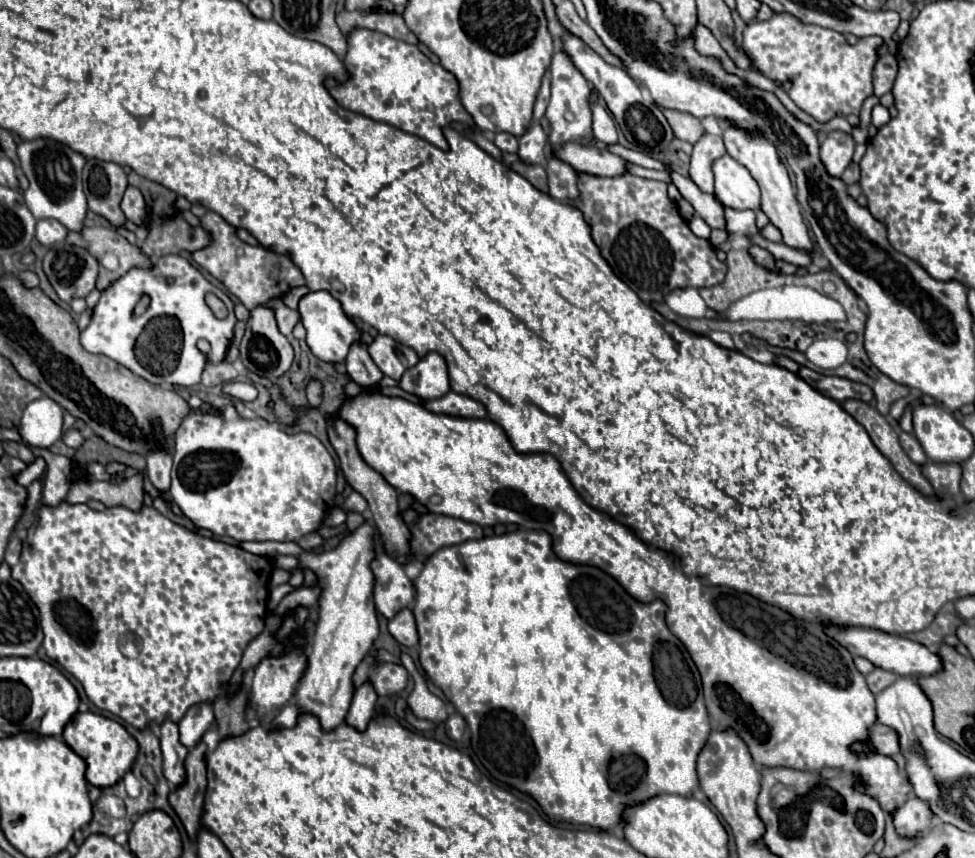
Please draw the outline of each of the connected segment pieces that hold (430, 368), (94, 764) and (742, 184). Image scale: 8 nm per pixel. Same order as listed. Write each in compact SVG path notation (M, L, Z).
M430 352L414 368L408 368L400 380L400 388L418 398L440 398L450 390L446 362L440 354Z
M78 712L68 726L64 728L64 740L66 744L84 758L86 762L86 780L92 786L106 788L122 780L122 776L132 768L136 756L138 756L138 744L136 740L120 726L116 720L106 718L94 712Z
M724 154L714 164L714 196L716 200L732 210L760 210L760 188L750 172Z

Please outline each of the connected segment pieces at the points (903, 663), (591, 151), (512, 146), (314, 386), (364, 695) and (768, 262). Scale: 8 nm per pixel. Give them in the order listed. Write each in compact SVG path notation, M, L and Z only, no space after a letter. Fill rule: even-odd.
M830 626L826 628L826 632L840 644L844 644L844 648L848 648L854 656L862 656L868 658L874 666L890 670L894 674L900 676L932 676L936 672L942 670L942 658L934 652L930 652L926 646L902 638L902 636L892 636L880 630L872 630L872 628L838 628L838 626Z
M568 142L564 148L560 148L556 152L556 156L560 156L560 160L572 164L578 172L586 172L586 174L594 174L594 176L628 174L624 158L620 158L608 150L594 148L594 146L580 146L580 144Z
M500 132L494 136L494 144L502 150L502 152L516 152L518 148L518 138L516 136L508 136L506 132Z
M312 380L308 384L308 388L306 388L306 394L308 394L308 404L312 408L318 408L320 402L322 402L322 384L316 382L316 380Z
M362 684L356 692L354 692L354 698L352 698L352 704L350 704L350 710L346 714L346 724L356 728L358 732L364 732L366 726L370 724L370 720L374 718L374 710L376 710L376 692L372 688L372 684Z
M750 246L752 256L756 256L758 264L764 264L764 268L774 268L774 256L768 250L762 250L758 246Z

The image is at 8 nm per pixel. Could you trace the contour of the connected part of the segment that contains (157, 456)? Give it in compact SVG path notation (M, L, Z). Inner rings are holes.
M150 450L146 452L146 464L148 464L146 466L148 480L160 490L168 490L172 454L168 450Z

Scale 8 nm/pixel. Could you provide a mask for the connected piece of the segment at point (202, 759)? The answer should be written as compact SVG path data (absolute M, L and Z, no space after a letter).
M198 742L186 756L186 782L172 790L170 804L180 816L188 836L196 838L196 828L200 828L200 816L202 816L202 802L206 792L206 752L208 746L204 742Z

